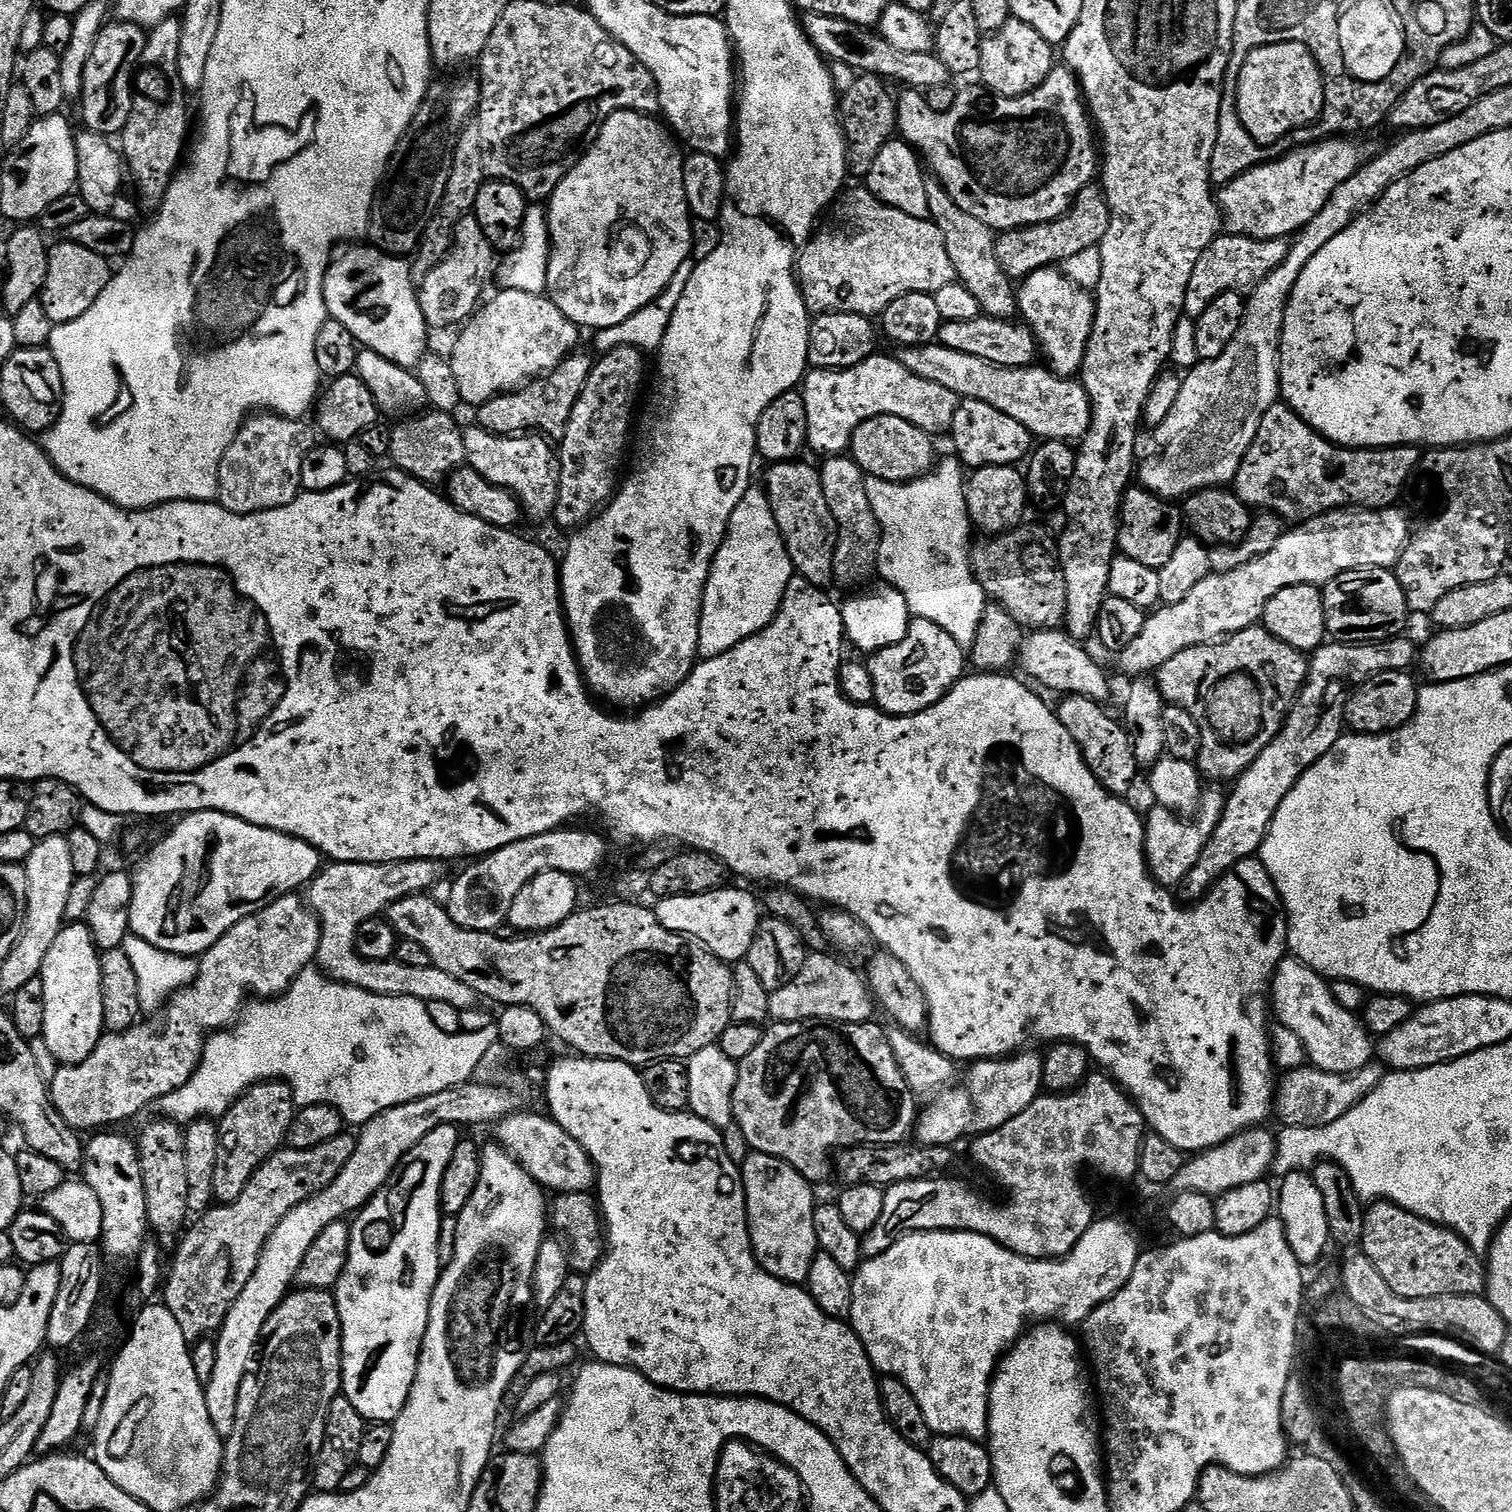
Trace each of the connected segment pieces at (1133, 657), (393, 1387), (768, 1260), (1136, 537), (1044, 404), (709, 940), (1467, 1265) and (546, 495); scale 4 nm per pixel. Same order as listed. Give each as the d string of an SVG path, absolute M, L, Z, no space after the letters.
M1393 506L1390 508L1381 508L1379 510L1337 510L1335 512L1326 512L1323 516L1314 516L1305 519L1299 526L1291 532L1285 531L1271 550L1264 556L1246 562L1237 568L1231 568L1228 572L1212 572L1206 578L1202 578L1202 582L1198 582L1198 586L1194 586L1194 590L1190 590L1190 594L1186 594L1186 598L1182 598L1182 602L1177 604L1169 604L1167 606L1160 606L1155 609L1154 614L1148 616L1148 626L1143 636L1139 640L1135 640L1126 646L1124 652L1119 653L1118 660L1120 660L1120 668L1128 676L1144 676L1147 672L1155 673L1166 662L1170 662L1174 658L1174 654L1182 654L1182 650L1190 650L1199 644L1215 644L1225 638L1231 638L1238 632L1244 632L1246 629L1259 625L1261 623L1266 606L1270 602L1270 598L1274 598L1274 594L1278 594L1278 590L1286 590L1295 584L1314 584L1323 586L1329 584L1332 580L1336 580L1342 574L1353 572L1359 568L1391 568L1395 569L1399 564L1400 559L1404 557L1404 551L1408 549L1409 543L1414 535L1414 528L1408 525L1408 516L1404 512L1399 512L1399 507Z
M453 1124L438 1126L430 1140L436 1147L436 1156L420 1156L399 1173L396 1189L388 1196L384 1217L370 1225L364 1236L364 1244L372 1251L372 1256L353 1255L343 1276L344 1297L341 1295L338 1303L344 1322L346 1356L349 1361L353 1360L350 1376L356 1379L350 1399L370 1422L396 1421L412 1397L409 1384L412 1384L412 1368L416 1368L416 1344L420 1344L420 1332L424 1332L428 1292L432 1292L432 1280L436 1280L436 1252L442 1248L442 1242L436 1239L436 1213L442 1210L441 1193L452 1160L450 1153L455 1152L461 1139L459 1127Z
M761 1155L757 1164L744 1164L742 1175L744 1177L744 1191L748 1194L750 1205L750 1231L754 1251L762 1261L763 1267L781 1280L790 1284L803 1285L811 1272L812 1264L820 1248L819 1238L816 1234L815 1214L818 1199L812 1193L813 1185L796 1169L790 1166L787 1160L779 1160L773 1156Z
M1143 486L1129 487L1124 493L1119 551L1125 556L1134 558L1134 562L1142 562L1144 566L1164 568L1166 562L1170 562L1170 558L1174 558L1174 552L1178 550L1180 541L1185 535L1184 520L1186 524L1186 516L1183 511L1180 513L1176 508L1179 507L1175 503L1148 491Z
M939 342L926 344L922 348L904 348L898 359L910 371L946 386L965 401L986 402L1002 410L1002 414L1010 414L1010 418L1021 422L1037 439L1072 442L1074 438L1083 439L1092 428L1094 408L1087 387L1081 381L1059 376L1047 367L1003 368L994 362L974 358L974 354L950 350Z
M737 886L719 888L710 894L693 896L665 896L655 905L656 917L672 932L683 932L684 935L700 941L708 951L725 962L743 961L756 941L762 923L762 904L748 892Z
M1376 1202L1364 1213L1363 1255L1375 1264L1384 1281L1402 1298L1438 1298L1439 1296L1479 1296L1488 1287L1485 1261L1476 1257L1477 1249L1440 1224L1424 1220L1396 1204Z
M479 426L464 432L467 463L478 475L491 484L515 494L521 505L532 516L549 516L555 513L560 499L562 471L556 461L556 452L540 434L522 434L522 442L515 436L499 436Z

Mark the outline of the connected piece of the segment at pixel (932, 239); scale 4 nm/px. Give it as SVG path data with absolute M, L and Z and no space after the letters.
M867 190L856 192L844 205L835 209L836 228L828 232L817 258L816 273L806 284L806 299L813 309L825 312L862 314L869 318L879 317L898 298L911 292L935 294L942 286L957 279L956 267L950 258L946 238L942 230L931 219L914 218L889 204L883 204L877 196Z

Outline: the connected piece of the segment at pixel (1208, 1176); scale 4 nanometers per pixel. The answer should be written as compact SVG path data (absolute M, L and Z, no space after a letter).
M1264 1126L1249 1128L1225 1144L1219 1144L1217 1148L1193 1155L1189 1159L1192 1161L1189 1164L1187 1161L1181 1167L1180 1173L1174 1177L1175 1187L1190 1192L1204 1192L1216 1198L1238 1186L1246 1186L1250 1182L1265 1179L1269 1175L1267 1172L1273 1171L1276 1162L1277 1141L1277 1137L1271 1136L1266 1129Z

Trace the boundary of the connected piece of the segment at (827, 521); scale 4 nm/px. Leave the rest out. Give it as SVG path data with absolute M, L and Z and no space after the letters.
M776 462L771 465L772 468L768 472L768 485L766 485L766 491L769 496L769 499L772 501L772 512L776 516L776 524L780 527L780 534L784 537L789 549L793 553L802 555L808 559L808 568L812 572L817 572L820 576L826 576L826 578L833 575L833 564L835 562L835 552L837 547L837 526L835 519L832 517L830 506L827 505L826 494L823 492L823 478L821 476L821 469L819 467L811 468L808 464L800 464L804 462Z

